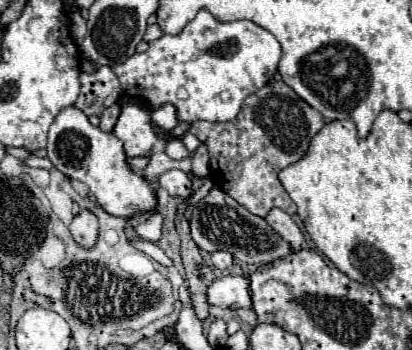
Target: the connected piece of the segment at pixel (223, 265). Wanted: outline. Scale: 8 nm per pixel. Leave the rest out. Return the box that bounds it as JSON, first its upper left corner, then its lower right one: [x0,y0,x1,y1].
[211,250,234,271]

